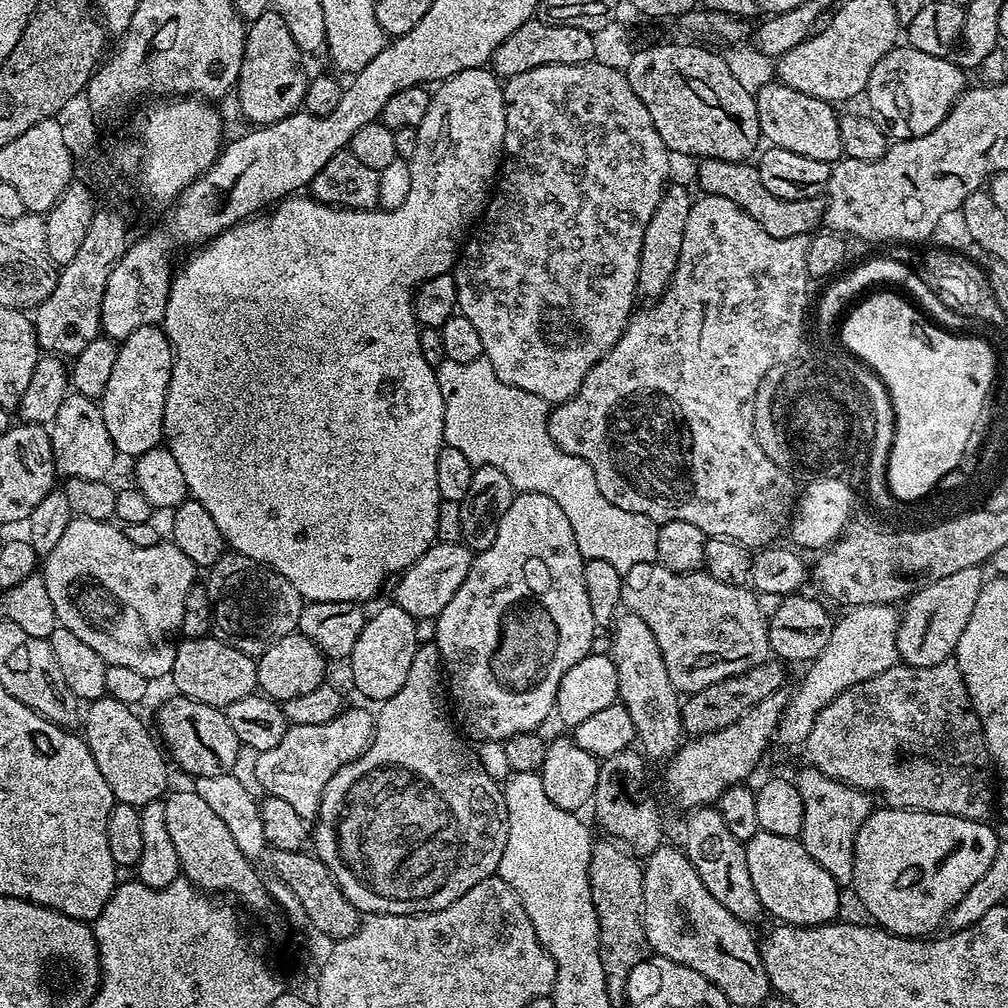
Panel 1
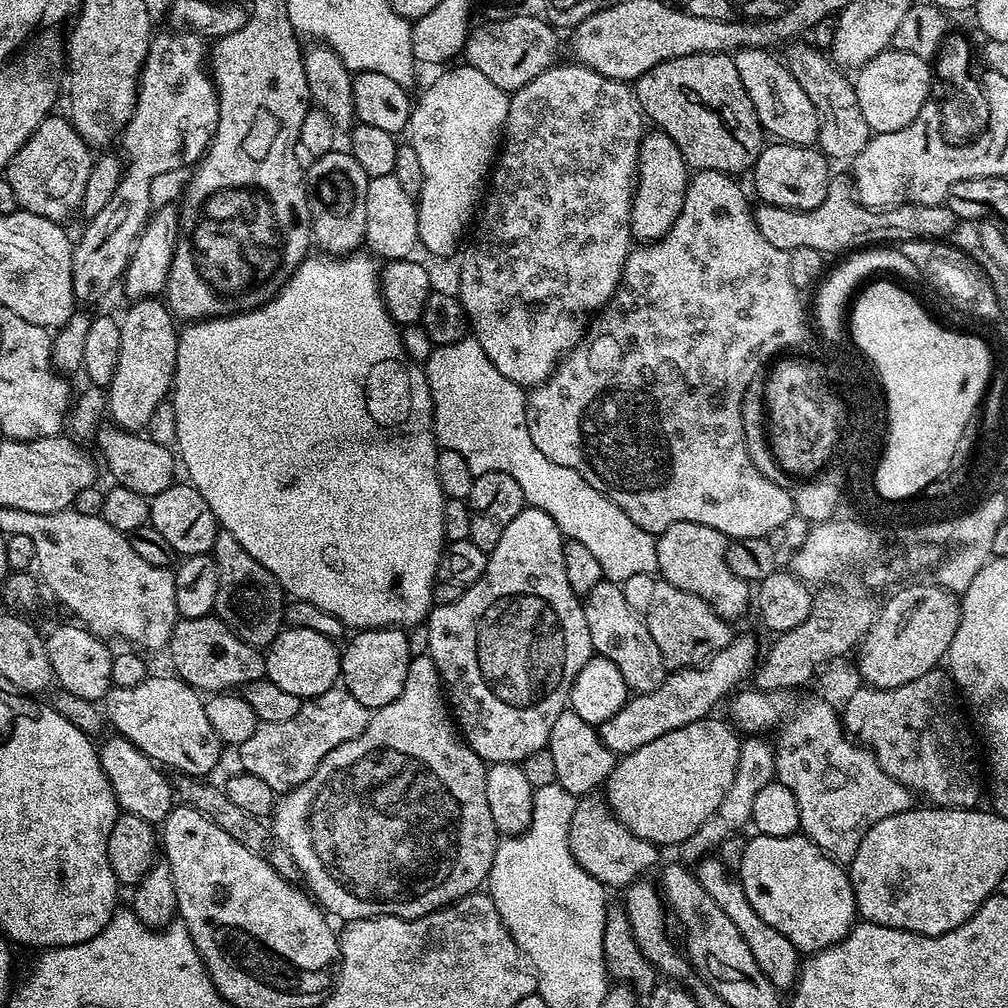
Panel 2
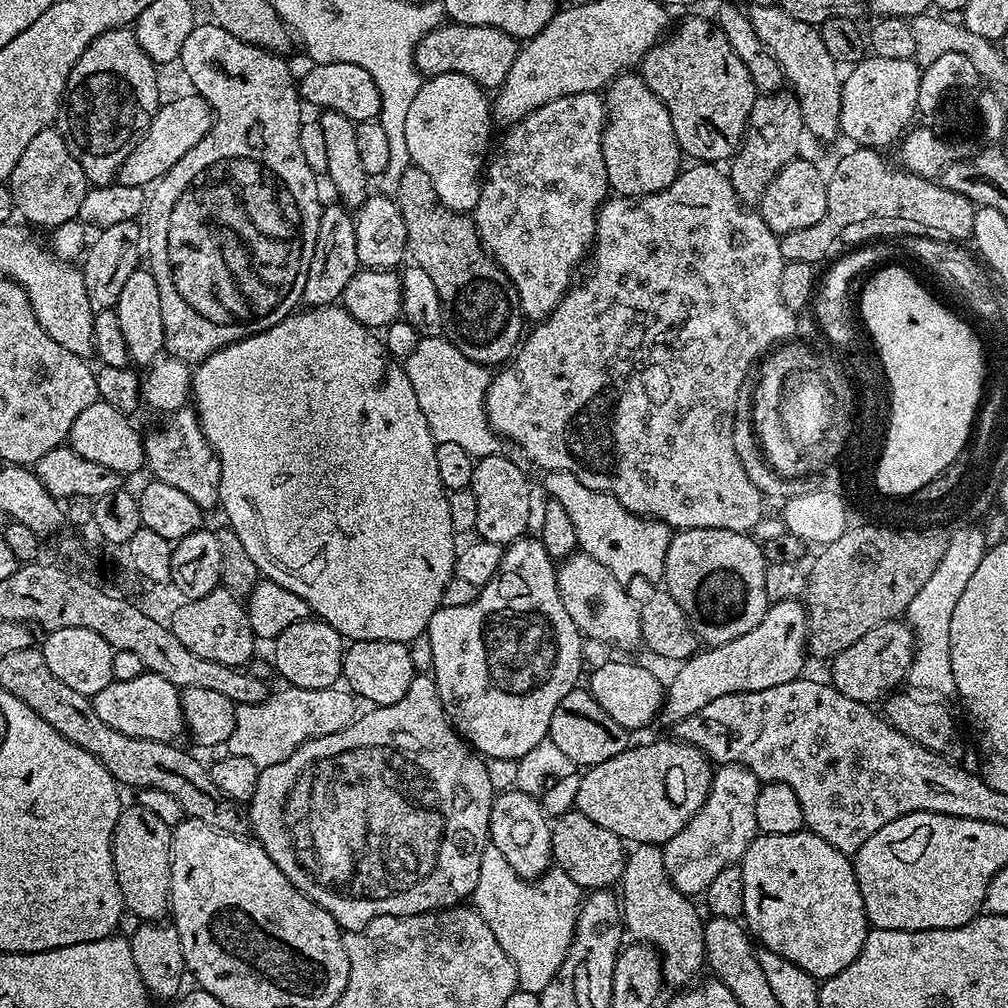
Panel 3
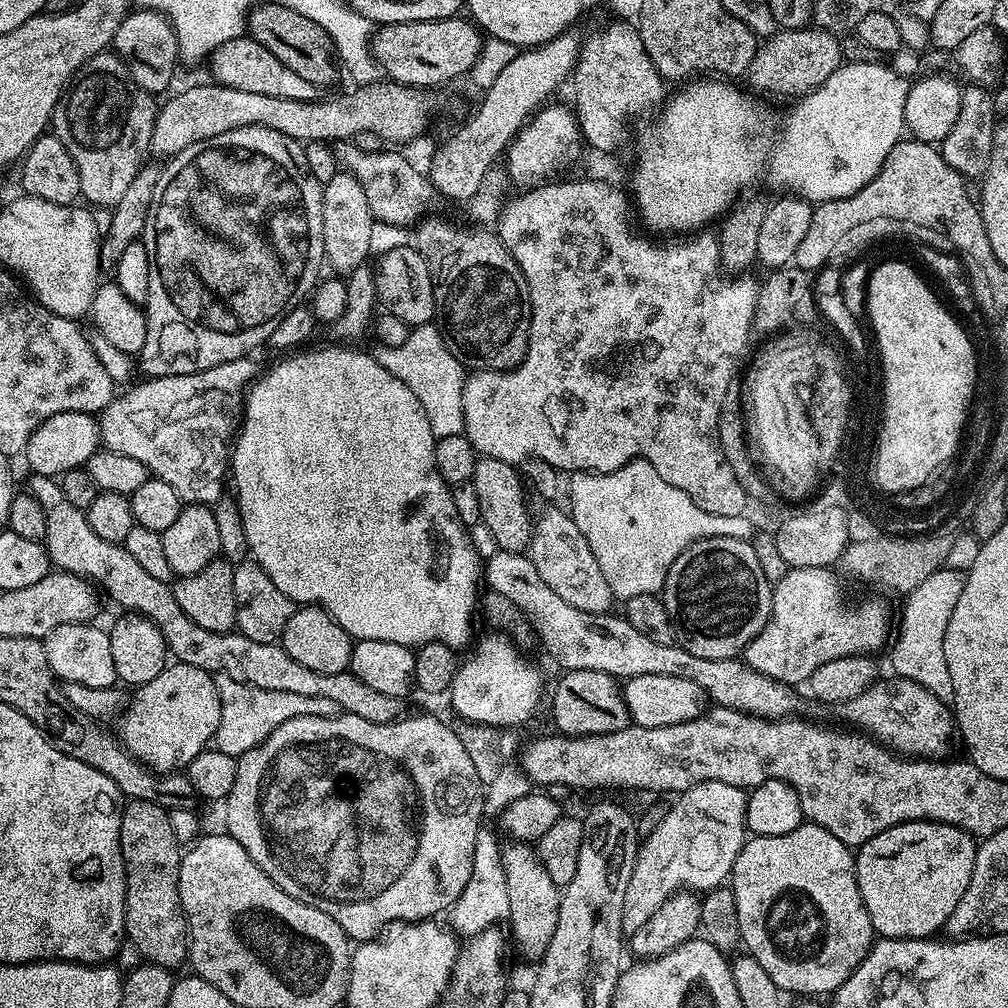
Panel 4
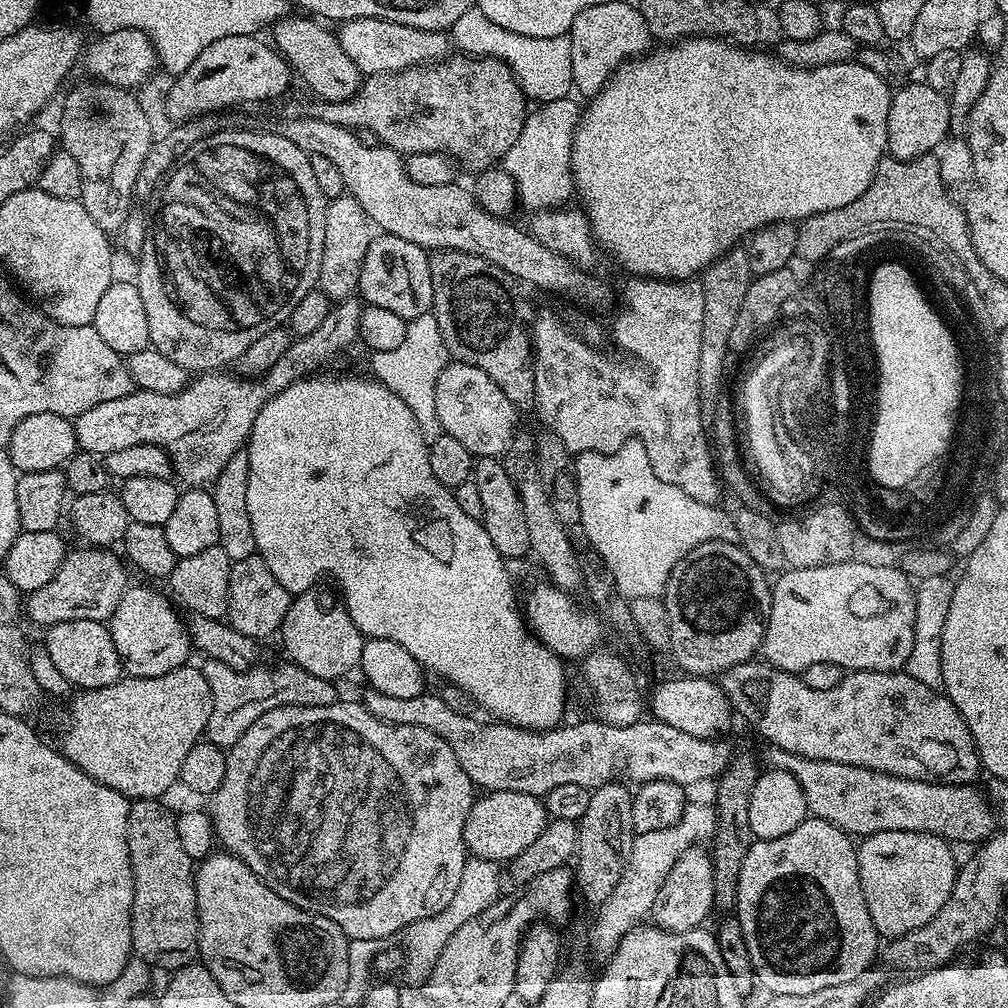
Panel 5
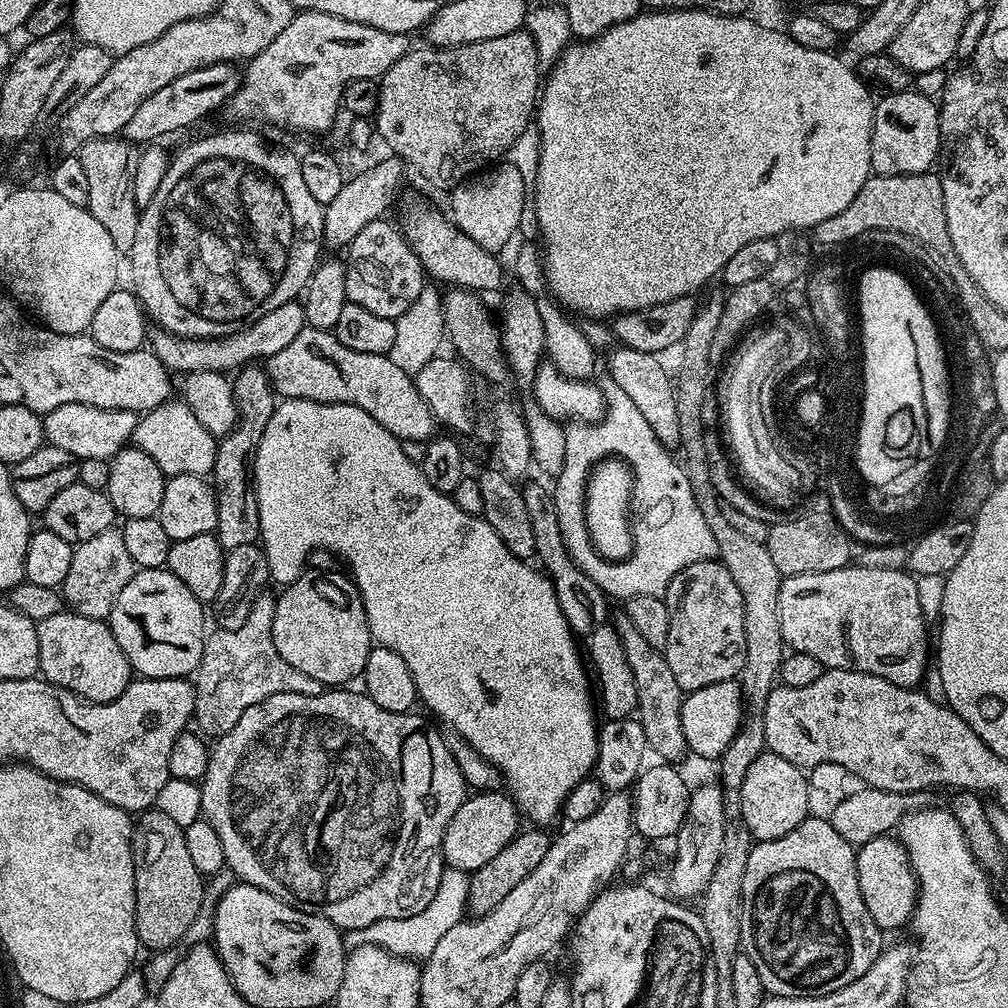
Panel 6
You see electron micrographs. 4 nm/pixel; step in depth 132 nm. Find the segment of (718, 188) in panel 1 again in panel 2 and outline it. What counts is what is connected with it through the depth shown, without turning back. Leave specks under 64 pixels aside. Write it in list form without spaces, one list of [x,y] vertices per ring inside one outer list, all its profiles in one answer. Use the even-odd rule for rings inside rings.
[[[833,175],[831,179],[829,179],[828,193],[826,194],[826,198],[822,198],[822,206],[818,206],[814,210],[806,210],[803,212],[802,210],[790,210],[789,208],[774,206],[773,204],[766,204],[763,202],[757,203],[754,208],[754,215],[756,218],[756,225],[758,226],[758,230],[762,230],[762,238],[766,238],[766,242],[772,243],[773,246],[778,246],[778,250],[782,250],[783,252],[787,253],[799,249],[809,249],[818,250],[819,252],[825,254],[831,254],[831,252],[844,252],[840,254],[848,254],[853,250],[863,249],[865,246],[880,246],[885,242],[901,242],[906,240],[919,240],[921,238],[944,238],[947,237],[958,224],[956,215],[953,214],[951,210],[948,209],[948,207],[946,207],[944,204],[900,204],[896,208],[882,208],[879,210],[874,208],[867,208],[865,204],[861,204],[860,201],[857,200],[853,181],[849,179],[847,175],[844,176]]]

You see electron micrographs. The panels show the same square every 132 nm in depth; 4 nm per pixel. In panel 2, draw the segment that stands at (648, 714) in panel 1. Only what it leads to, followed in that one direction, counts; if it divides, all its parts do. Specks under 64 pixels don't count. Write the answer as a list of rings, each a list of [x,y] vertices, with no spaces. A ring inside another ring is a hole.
[[[602,579],[587,594],[583,606],[586,626],[590,626],[593,653],[614,662],[622,678],[626,678],[626,686],[633,693],[654,691],[666,675],[662,654],[658,654],[658,645],[654,638],[650,638],[650,630],[646,630],[643,616],[632,609],[630,602],[626,602],[623,587],[619,583]]]

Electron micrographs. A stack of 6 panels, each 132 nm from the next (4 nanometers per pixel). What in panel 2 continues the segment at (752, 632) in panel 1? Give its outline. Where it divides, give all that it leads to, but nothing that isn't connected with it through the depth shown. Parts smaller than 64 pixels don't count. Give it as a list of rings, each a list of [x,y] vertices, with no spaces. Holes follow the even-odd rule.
[[[634,574],[634,578],[623,581],[622,587],[626,602],[643,616],[646,630],[650,630],[650,638],[654,638],[658,654],[662,654],[665,669],[695,668],[726,647],[734,637],[733,625],[698,598],[698,594],[670,586],[659,575]]]

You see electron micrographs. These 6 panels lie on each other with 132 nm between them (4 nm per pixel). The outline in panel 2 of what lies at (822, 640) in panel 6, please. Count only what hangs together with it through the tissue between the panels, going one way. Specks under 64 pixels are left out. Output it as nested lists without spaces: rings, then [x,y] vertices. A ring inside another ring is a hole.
[[[740,634],[735,635],[728,645],[724,647],[722,650],[718,650],[714,655],[708,659],[707,662],[695,667],[695,668],[677,668],[675,670],[669,671],[662,683],[658,685],[657,688],[652,692],[641,692],[639,694],[633,695],[627,703],[624,704],[622,710],[618,712],[618,714],[614,714],[614,718],[610,718],[606,723],[599,725],[598,731],[600,733],[600,737],[602,738],[602,742],[608,747],[609,750],[616,753],[617,757],[625,756],[628,752],[633,752],[634,750],[638,750],[638,746],[646,746],[646,742],[654,742],[654,738],[662,738],[662,734],[670,734],[670,730],[679,730],[682,726],[690,726],[690,722],[698,722],[699,720],[705,719],[709,715],[708,712],[712,707],[715,706],[716,703],[719,702],[720,699],[725,696],[725,698],[731,697],[733,693],[737,691],[741,687],[740,684],[744,679],[751,677],[753,673],[755,673],[758,667],[758,652],[756,656],[756,640],[752,636],[740,636]]]

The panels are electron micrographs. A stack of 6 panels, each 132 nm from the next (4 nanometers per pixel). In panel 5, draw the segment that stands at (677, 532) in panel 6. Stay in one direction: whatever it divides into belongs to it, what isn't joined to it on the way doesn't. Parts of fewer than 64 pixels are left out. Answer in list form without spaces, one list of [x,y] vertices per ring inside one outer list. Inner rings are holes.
[[[635,438],[628,440],[618,450],[606,452],[606,458],[600,458],[600,452],[579,453],[582,462],[574,462],[574,470],[586,470],[586,478],[582,482],[594,486],[594,490],[614,490],[614,492],[582,492],[580,525],[584,529],[592,549],[601,555],[614,576],[617,590],[621,595],[634,598],[663,597],[664,587],[678,562],[690,554],[698,546],[706,542],[738,541],[738,530],[734,526],[732,516],[723,512],[723,507],[694,502],[690,494],[682,494],[678,486],[670,482],[662,482],[658,474],[654,474],[654,466],[650,466],[650,458],[646,454],[646,446]],[[618,484],[624,484],[622,492],[618,492]]]

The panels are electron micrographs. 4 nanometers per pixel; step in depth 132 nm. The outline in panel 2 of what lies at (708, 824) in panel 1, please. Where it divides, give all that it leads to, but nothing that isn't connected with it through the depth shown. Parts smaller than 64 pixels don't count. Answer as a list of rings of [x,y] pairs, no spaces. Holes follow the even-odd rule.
[[[719,858],[701,859],[694,871],[698,882],[702,882],[706,894],[710,894],[714,902],[718,902],[718,907],[724,913],[730,914],[730,922],[734,922],[734,926],[738,926],[738,934],[746,938],[746,946],[750,946],[750,954],[754,954],[754,962],[758,962],[762,974],[766,974],[766,978],[770,978],[770,982],[778,990],[795,989],[796,980],[800,976],[802,954],[794,946],[794,942],[790,942],[790,938],[784,937],[783,934],[778,934],[778,930],[774,930],[770,922],[762,922],[758,910],[750,906],[750,898],[746,898],[746,890],[740,884],[739,879]]]

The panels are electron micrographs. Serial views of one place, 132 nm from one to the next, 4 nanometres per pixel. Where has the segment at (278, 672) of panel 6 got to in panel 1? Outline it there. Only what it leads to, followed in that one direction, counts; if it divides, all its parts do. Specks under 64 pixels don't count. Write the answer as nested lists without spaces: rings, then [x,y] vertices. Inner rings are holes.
[[[352,706],[345,707],[344,711],[338,713],[330,722],[322,722],[314,726],[291,725],[282,738],[282,742],[278,742],[278,746],[273,746],[271,750],[261,752],[255,757],[256,780],[265,788],[263,791],[267,795],[277,796],[290,802],[290,806],[294,806],[294,810],[298,810],[298,814],[303,820],[311,821],[320,811],[322,794],[326,790],[330,778],[334,778],[334,774],[338,774],[338,770],[342,766],[358,759],[368,749],[368,744],[372,741],[372,733],[375,730],[376,722],[373,713],[371,711],[368,713],[364,708],[352,708]]]

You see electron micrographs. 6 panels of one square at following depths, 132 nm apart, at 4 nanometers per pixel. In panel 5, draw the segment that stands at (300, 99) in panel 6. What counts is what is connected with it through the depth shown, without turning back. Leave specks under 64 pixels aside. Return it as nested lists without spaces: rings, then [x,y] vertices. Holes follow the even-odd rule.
[[[363,16],[357,20],[346,20],[339,25],[338,43],[342,50],[358,66],[365,77],[377,76],[383,72],[401,72],[407,68],[417,68],[419,64],[435,64],[445,59],[450,52],[447,31],[422,30],[418,26],[406,26],[373,16]]]

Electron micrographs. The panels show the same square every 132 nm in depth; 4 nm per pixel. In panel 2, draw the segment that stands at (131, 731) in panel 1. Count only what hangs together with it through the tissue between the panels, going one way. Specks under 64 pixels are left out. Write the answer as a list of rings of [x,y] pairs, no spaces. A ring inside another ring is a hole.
[[[109,736],[104,745],[99,745],[98,751],[110,790],[114,790],[117,809],[123,814],[134,814],[134,818],[142,818],[153,826],[163,825],[174,807],[173,781],[164,777],[166,772],[161,765],[142,754],[142,750],[138,750],[138,746],[131,744],[125,736]]]

